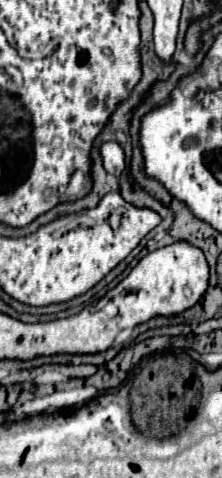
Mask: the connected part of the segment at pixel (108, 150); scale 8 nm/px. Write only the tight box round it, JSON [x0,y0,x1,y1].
[101,143,125,179]

